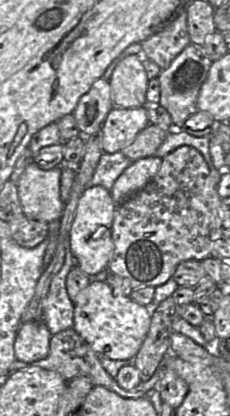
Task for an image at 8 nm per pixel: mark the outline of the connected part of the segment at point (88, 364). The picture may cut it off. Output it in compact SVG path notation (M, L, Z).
M69 328L52 335L48 356L42 360L30 363L30 365L31 366L29 366L29 368L38 366L43 369L56 371L66 382L69 382L70 380L79 376L87 376L90 378L94 386L104 386L108 390L117 393L123 398L137 399L147 397L146 392L142 392L136 389L125 390L120 387L116 379L112 378L104 369L98 355L92 350L90 345L75 331L74 328Z

